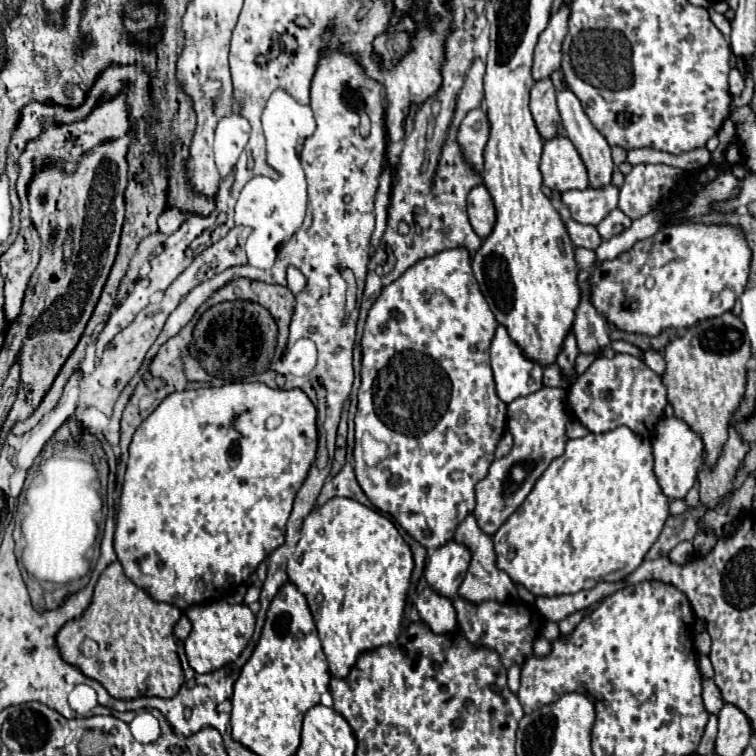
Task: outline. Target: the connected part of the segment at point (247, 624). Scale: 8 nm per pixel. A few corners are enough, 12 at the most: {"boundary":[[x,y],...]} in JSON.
{"boundary":[[246,604],[192,606],[190,668],[236,662],[256,622]]}

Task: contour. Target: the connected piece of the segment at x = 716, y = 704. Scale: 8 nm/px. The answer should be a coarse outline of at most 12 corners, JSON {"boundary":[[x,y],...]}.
{"boundary":[[712,678],[702,680],[702,698],[710,714],[724,706]]}

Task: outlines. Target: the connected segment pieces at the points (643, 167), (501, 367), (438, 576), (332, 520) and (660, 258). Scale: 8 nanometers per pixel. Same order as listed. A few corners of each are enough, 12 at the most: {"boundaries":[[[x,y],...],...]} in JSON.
{"boundaries":[[[638,164],[626,174],[618,208],[630,218],[652,212],[682,170]],[[504,326],[490,346],[496,396],[510,404],[542,388],[542,366]],[[450,540],[430,556],[426,582],[454,598],[470,558]],[[352,498],[304,518],[288,578],[334,678],[400,636],[412,552]],[[664,226],[590,276],[616,330],[660,336],[732,310],[738,228]]]}

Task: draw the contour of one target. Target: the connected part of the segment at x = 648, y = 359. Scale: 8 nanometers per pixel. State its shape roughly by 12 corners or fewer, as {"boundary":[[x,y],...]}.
{"boundary":[[644,352],[644,362],[664,376],[666,362],[658,352]]}

